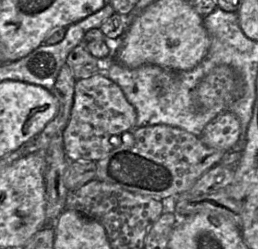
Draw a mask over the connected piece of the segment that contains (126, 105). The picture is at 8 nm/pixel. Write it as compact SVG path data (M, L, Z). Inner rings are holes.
M103 73L78 79L69 121L63 131L63 142L69 161L98 161L118 146L122 134L136 128L137 113L122 89Z

